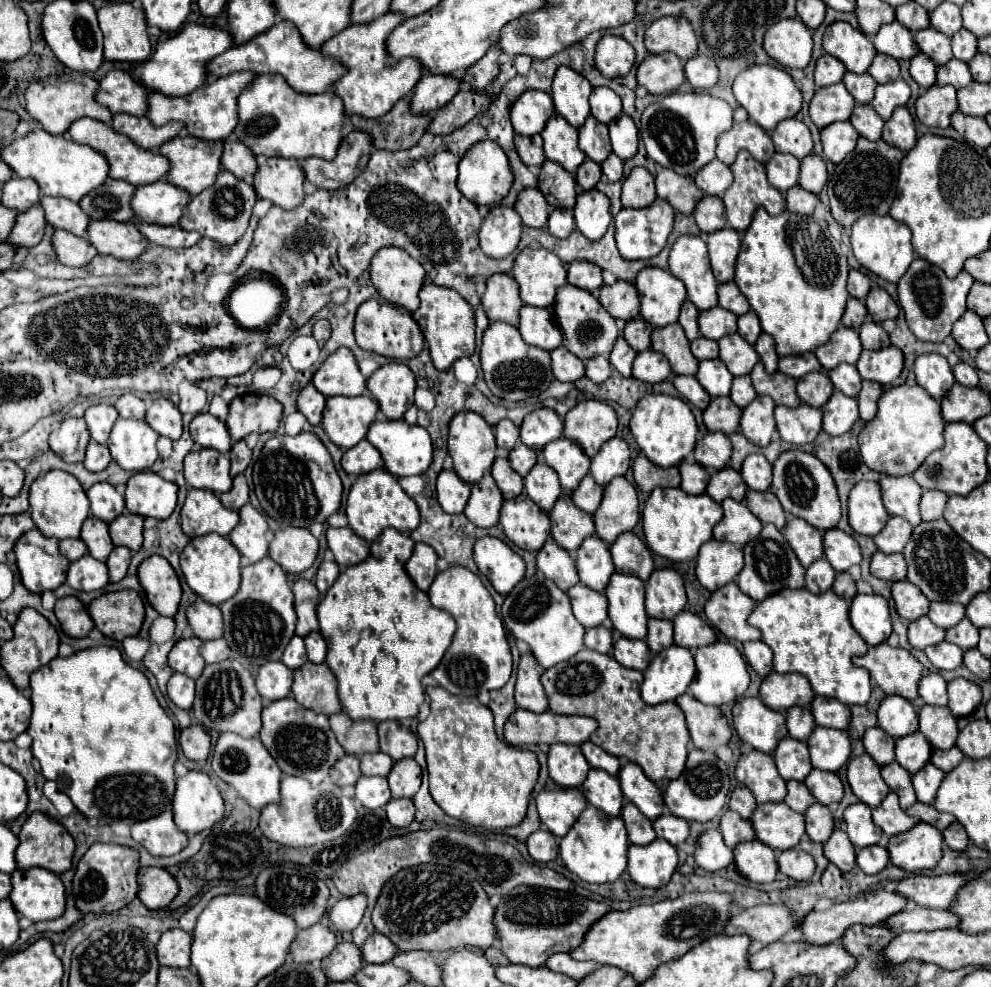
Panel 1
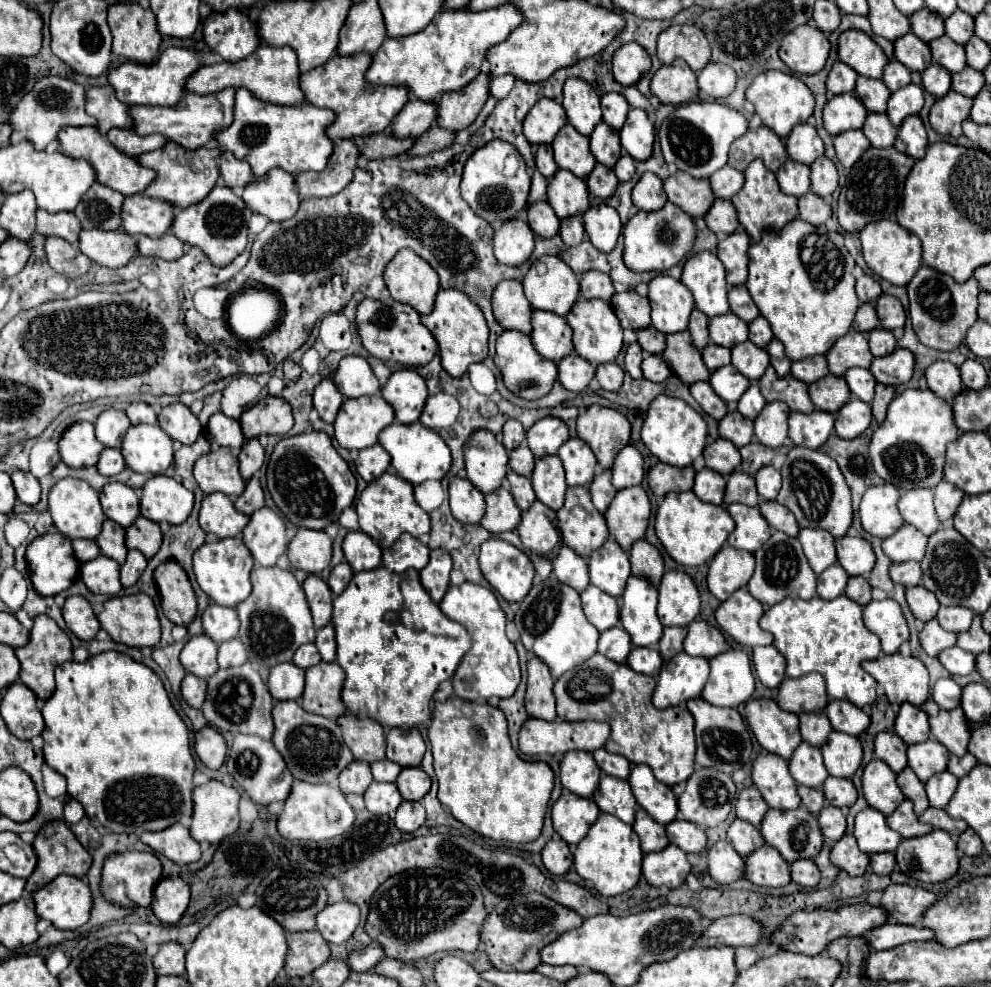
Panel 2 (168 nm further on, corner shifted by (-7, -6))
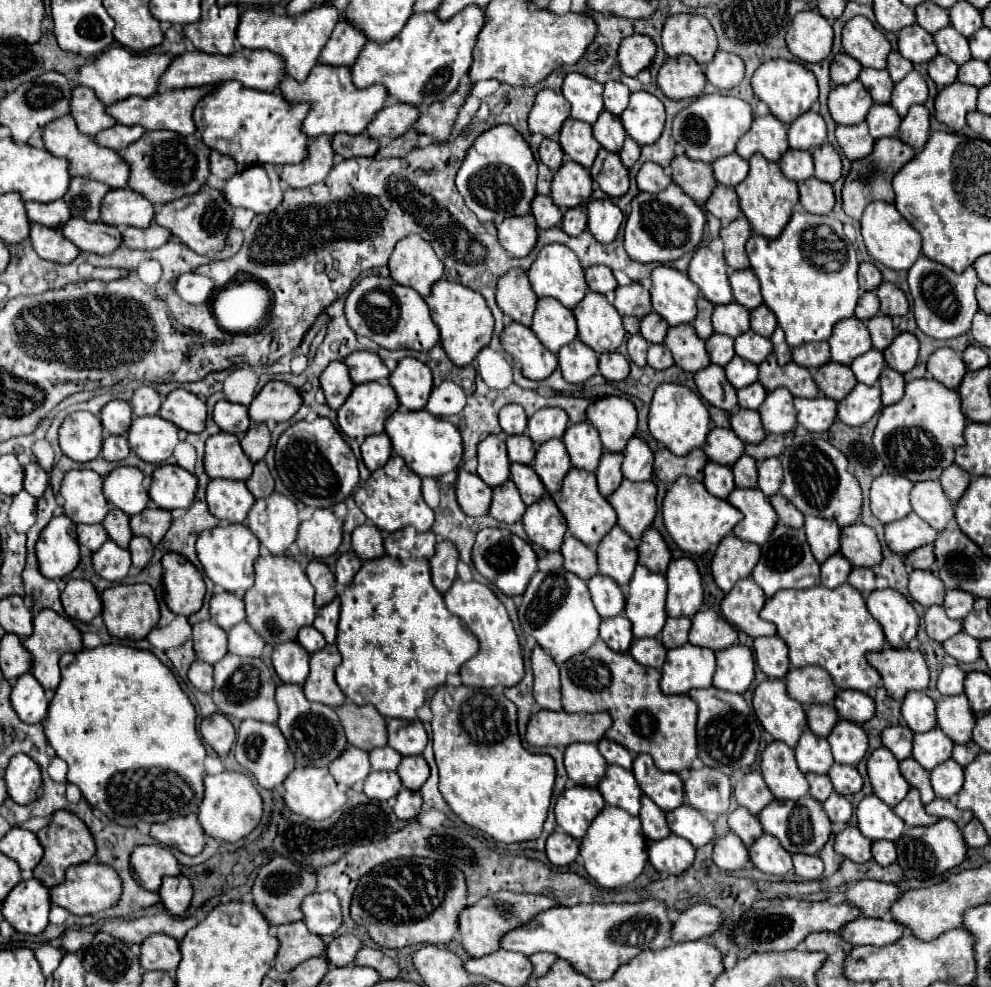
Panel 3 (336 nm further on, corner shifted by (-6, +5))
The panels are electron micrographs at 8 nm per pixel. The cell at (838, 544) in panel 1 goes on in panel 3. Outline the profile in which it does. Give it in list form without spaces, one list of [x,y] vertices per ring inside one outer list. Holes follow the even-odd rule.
[[[861,521],[841,529],[841,553],[853,567],[873,567],[883,559],[875,529]]]

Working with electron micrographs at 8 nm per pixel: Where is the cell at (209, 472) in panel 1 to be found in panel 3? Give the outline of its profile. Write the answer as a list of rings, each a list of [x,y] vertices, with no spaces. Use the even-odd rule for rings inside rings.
[[[221,431],[205,443],[205,471],[211,479],[223,477],[231,481],[247,481],[253,471],[253,463],[243,453],[239,439]]]

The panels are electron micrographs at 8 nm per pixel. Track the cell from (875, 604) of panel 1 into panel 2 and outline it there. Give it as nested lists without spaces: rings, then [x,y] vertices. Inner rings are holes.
[[[886,598],[880,602],[868,602],[864,606],[864,626],[880,638],[882,652],[894,654],[900,644],[908,640],[908,626],[898,602]]]

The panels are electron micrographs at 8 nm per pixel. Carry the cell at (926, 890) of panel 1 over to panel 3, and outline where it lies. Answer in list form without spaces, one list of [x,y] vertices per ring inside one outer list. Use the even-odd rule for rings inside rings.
[[[861,879],[845,889],[845,903],[857,907],[865,917],[889,917],[889,907],[901,895],[901,889],[891,883]]]

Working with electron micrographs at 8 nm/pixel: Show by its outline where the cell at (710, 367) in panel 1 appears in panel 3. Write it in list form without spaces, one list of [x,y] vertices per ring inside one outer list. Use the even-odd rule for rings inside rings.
[[[733,357],[731,363],[725,367],[727,379],[735,389],[747,387],[757,381],[757,365],[743,359],[743,357]]]

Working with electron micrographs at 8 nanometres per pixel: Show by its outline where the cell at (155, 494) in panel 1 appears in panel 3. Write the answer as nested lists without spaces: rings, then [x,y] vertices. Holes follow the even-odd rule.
[[[161,465],[153,473],[149,497],[161,509],[187,509],[197,491],[197,477],[179,465]]]

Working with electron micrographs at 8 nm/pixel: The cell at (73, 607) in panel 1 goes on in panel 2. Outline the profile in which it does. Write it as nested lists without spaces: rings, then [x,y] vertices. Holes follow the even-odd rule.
[[[70,596],[64,602],[62,608],[66,626],[70,628],[70,632],[78,638],[78,640],[92,640],[98,630],[100,630],[100,622],[90,606],[90,602],[82,596]]]

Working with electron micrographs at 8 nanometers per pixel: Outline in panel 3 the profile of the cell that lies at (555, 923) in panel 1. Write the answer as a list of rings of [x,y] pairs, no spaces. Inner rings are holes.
[[[499,891],[495,895],[487,895],[479,899],[479,903],[465,907],[459,913],[459,943],[471,957],[483,957],[499,949],[499,939],[525,923],[529,923],[537,913],[557,905],[553,899],[545,895],[527,895],[527,893],[513,893],[513,891]]]

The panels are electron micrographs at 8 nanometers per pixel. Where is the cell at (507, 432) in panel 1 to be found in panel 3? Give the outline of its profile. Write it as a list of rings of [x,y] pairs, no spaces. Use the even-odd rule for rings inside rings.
[[[507,405],[499,411],[499,425],[507,435],[519,435],[527,429],[527,415],[519,405]]]

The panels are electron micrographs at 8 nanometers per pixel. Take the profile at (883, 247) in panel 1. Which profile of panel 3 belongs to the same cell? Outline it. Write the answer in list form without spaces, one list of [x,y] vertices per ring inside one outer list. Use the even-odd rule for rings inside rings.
[[[873,201],[863,211],[861,235],[863,235],[863,243],[869,251],[869,255],[889,269],[895,269],[895,271],[911,269],[911,265],[921,255],[921,235],[907,223],[907,219],[895,209],[893,203]]]

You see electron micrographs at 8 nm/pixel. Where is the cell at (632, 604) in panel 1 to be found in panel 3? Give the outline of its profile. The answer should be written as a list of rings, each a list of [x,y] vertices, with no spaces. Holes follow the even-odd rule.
[[[637,565],[629,583],[625,617],[633,625],[635,637],[657,637],[665,627],[665,595],[667,579],[661,573],[653,573],[643,565]]]

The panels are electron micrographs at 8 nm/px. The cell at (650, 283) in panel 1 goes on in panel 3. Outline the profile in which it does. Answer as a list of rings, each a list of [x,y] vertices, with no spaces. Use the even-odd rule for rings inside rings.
[[[659,265],[651,275],[651,303],[671,327],[691,323],[697,315],[697,295],[699,287],[691,279],[667,265]]]

